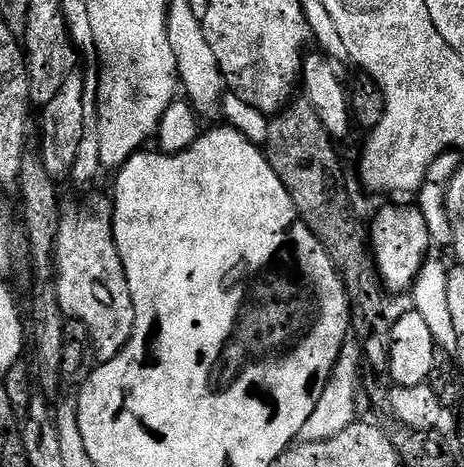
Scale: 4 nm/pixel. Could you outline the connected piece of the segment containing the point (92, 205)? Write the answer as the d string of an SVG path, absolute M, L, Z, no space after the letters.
M92 194L77 206L63 207L56 237L56 291L65 315L90 328L100 362L108 362L126 348L134 332L136 313L122 256L114 240L109 195Z

